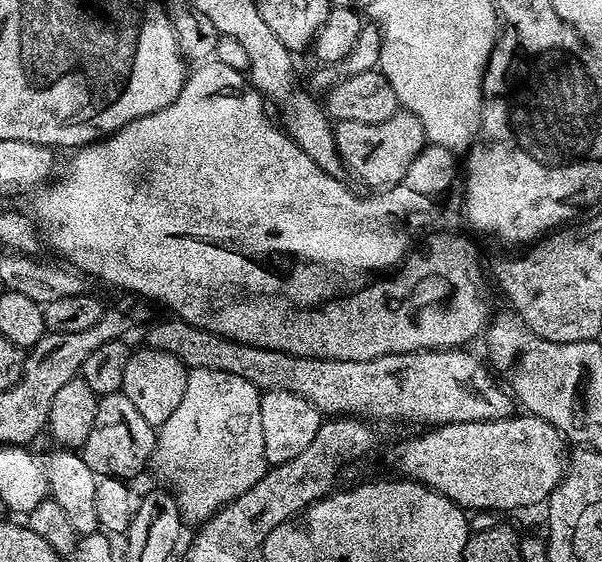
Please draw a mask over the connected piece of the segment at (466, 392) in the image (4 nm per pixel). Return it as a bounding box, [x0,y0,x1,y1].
[145,317,516,428]

